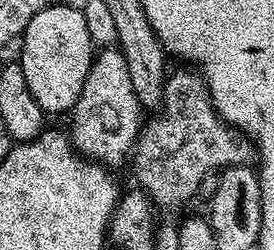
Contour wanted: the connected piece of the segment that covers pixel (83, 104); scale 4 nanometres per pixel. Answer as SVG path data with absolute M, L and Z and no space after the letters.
M102 49L95 54L94 64L88 69L88 77L84 81L84 89L80 89L72 118L74 124L68 127L68 134L79 156L110 169L120 166L125 159L127 162L144 123L144 109L138 104L132 89L128 61L124 61L121 51Z

